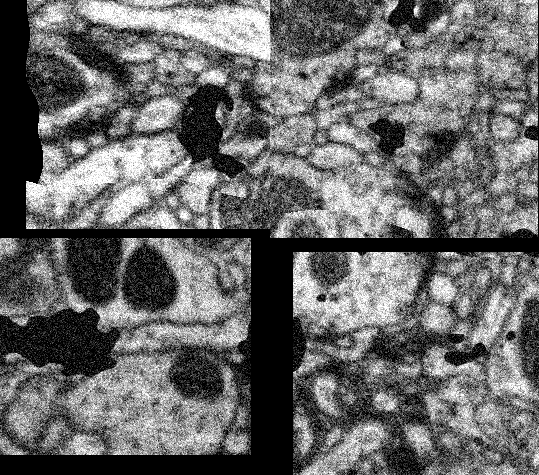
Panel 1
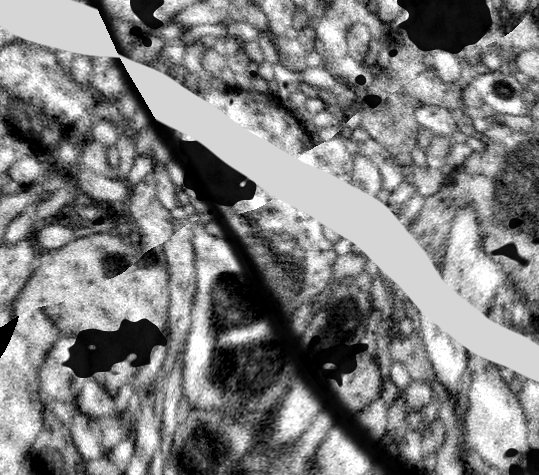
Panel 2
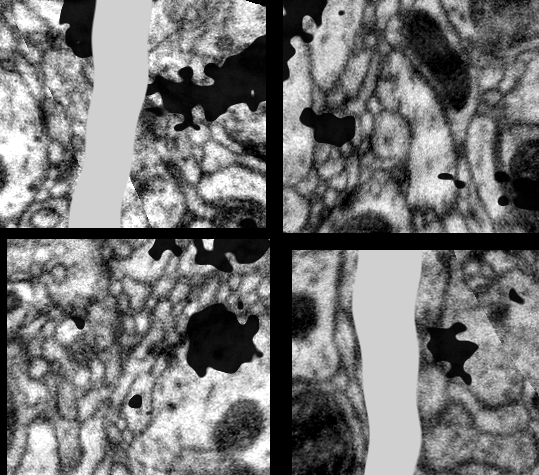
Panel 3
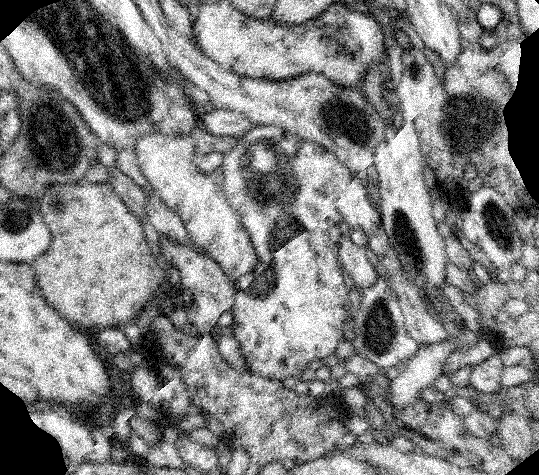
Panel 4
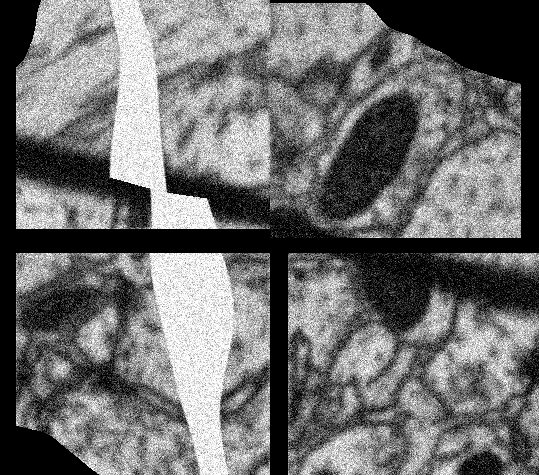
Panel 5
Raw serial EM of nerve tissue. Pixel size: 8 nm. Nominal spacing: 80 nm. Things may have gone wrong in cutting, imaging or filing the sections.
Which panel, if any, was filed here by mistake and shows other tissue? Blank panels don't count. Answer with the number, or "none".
5

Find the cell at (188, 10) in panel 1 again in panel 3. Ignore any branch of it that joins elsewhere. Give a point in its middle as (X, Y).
(331, 37)

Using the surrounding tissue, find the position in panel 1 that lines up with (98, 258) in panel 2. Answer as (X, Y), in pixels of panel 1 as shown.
(210, 392)

